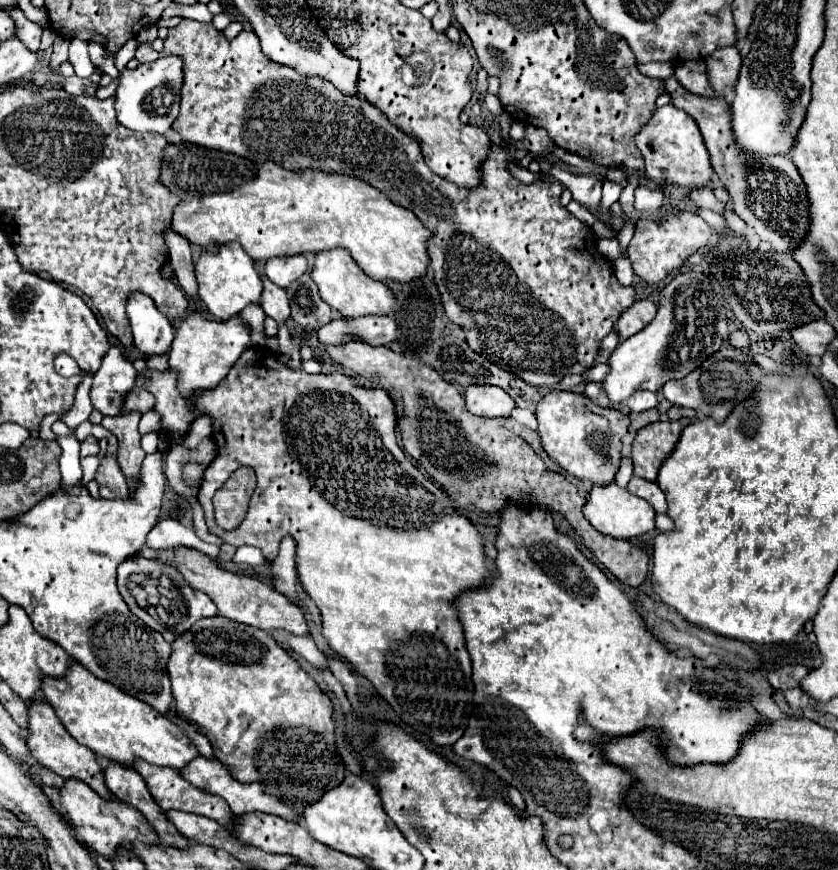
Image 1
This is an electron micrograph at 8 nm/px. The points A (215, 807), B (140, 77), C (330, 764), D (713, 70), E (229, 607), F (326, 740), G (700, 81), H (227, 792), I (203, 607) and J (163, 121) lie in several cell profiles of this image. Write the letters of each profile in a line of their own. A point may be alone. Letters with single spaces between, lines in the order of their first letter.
A
B J
C F
D
E
G
H
I

